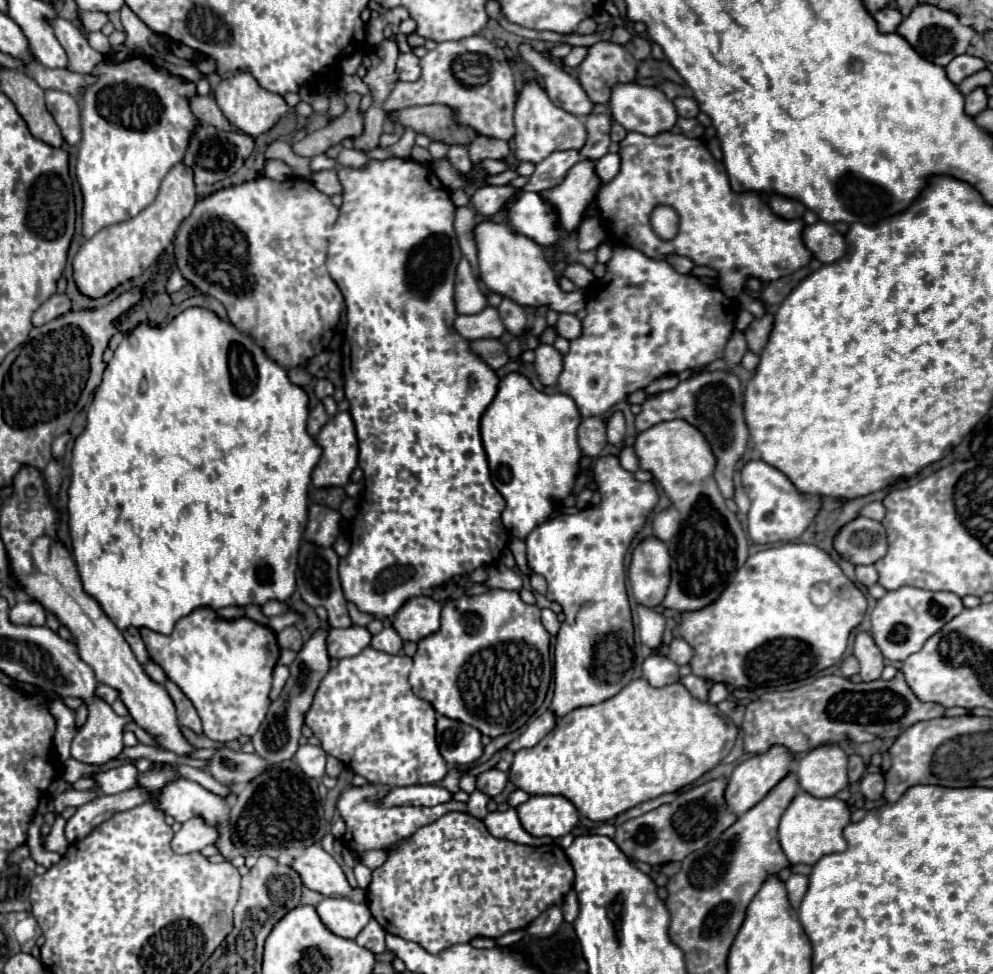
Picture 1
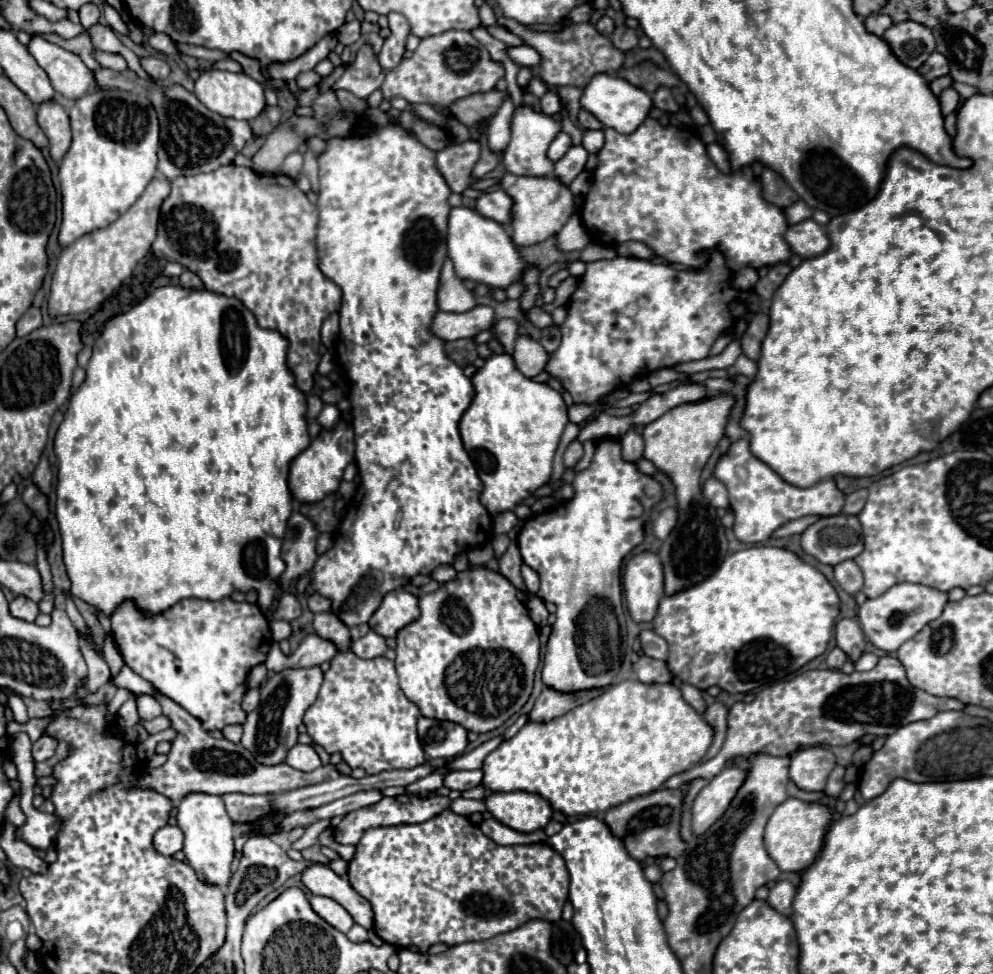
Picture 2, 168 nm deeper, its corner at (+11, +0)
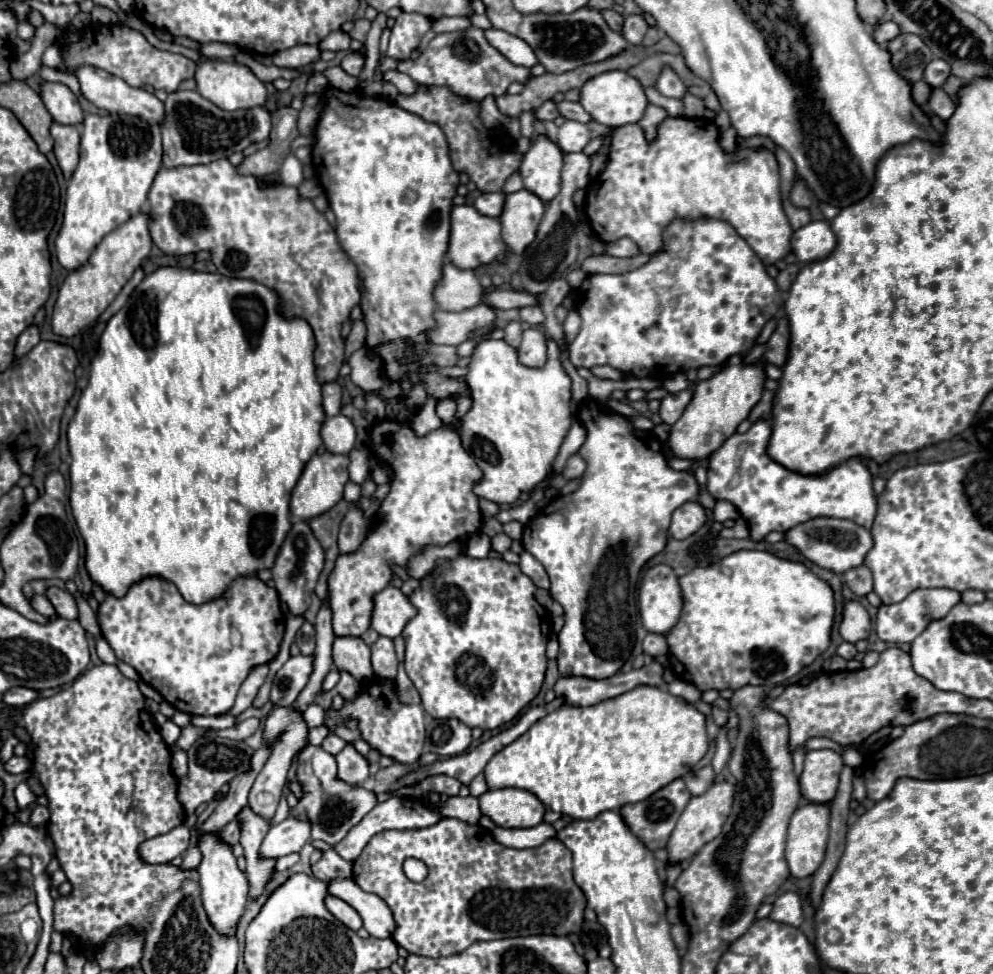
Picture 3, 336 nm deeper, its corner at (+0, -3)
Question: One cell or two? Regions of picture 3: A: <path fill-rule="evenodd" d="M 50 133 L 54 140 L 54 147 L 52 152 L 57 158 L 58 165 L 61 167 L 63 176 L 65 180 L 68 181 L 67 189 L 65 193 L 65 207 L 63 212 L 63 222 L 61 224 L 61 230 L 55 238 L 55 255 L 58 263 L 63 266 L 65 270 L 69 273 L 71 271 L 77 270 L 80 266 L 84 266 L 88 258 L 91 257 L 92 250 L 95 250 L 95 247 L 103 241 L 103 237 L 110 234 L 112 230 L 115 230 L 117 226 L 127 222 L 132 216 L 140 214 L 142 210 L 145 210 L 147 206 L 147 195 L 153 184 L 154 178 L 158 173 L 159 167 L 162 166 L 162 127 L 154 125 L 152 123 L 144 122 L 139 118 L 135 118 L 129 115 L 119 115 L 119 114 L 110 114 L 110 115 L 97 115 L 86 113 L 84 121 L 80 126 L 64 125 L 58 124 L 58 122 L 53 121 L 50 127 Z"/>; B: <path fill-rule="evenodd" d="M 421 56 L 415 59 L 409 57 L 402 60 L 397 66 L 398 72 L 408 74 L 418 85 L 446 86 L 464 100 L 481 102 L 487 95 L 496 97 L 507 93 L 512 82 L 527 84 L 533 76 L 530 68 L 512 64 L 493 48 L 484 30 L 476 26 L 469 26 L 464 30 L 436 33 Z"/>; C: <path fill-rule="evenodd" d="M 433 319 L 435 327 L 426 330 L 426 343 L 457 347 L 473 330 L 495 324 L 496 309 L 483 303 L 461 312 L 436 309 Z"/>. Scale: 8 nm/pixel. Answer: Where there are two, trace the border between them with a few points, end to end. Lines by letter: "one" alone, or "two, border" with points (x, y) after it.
A: two, border (79, 126), (78, 161), (68, 181)
B: one
C: one

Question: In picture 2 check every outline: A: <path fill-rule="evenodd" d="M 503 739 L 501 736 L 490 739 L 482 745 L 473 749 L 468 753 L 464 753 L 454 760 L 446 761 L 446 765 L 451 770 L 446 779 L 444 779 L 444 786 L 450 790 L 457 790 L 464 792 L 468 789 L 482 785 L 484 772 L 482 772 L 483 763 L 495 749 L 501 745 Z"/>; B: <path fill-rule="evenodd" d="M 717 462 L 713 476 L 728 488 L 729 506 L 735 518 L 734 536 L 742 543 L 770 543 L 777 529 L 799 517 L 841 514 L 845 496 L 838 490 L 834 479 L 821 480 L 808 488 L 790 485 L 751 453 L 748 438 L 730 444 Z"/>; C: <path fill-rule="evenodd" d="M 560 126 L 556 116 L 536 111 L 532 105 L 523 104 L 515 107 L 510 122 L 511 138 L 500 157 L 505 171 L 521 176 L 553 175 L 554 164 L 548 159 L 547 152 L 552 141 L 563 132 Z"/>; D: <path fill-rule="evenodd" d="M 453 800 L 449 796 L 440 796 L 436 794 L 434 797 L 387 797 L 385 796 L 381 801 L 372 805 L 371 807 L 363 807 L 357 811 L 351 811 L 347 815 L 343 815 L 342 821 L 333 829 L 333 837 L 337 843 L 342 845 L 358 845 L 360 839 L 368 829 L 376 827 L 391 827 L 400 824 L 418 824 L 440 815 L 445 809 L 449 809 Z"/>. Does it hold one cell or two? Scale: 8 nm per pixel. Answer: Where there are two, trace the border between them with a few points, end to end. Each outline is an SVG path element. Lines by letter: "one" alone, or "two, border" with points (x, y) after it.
A: two, border (451, 770), (474, 768), (480, 770)
B: one
C: one
D: one

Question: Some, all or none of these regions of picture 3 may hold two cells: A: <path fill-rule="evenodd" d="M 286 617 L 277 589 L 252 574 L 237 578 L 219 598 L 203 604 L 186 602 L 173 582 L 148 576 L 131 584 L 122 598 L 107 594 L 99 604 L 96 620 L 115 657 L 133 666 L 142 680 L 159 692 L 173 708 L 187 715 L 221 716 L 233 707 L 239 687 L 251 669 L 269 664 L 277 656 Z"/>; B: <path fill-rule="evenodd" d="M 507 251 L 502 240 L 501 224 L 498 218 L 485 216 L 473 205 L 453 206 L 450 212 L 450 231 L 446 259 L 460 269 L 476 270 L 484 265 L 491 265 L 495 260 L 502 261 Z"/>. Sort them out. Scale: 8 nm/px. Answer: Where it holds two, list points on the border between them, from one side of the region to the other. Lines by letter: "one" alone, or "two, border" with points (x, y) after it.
A: one
B: one

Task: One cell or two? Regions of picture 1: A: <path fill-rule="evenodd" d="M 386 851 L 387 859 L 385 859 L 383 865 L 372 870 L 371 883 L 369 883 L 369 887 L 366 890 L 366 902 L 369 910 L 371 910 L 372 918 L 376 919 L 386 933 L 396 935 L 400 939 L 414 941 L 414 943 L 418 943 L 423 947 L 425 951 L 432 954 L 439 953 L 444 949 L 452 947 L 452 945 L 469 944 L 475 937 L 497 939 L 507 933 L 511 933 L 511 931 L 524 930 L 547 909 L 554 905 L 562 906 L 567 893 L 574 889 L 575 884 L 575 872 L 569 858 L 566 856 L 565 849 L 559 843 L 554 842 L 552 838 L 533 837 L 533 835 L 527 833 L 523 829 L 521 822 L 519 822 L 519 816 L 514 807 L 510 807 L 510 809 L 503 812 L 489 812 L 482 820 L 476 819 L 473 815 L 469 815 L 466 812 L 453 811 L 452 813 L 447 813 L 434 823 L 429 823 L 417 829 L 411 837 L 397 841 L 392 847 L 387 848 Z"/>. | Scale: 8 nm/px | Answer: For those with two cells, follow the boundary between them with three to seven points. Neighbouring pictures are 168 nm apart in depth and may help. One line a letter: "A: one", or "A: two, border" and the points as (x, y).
A: two, border (482, 820), (486, 828), (498, 838), (506, 838), (513, 842), (532, 846), (553, 842)

